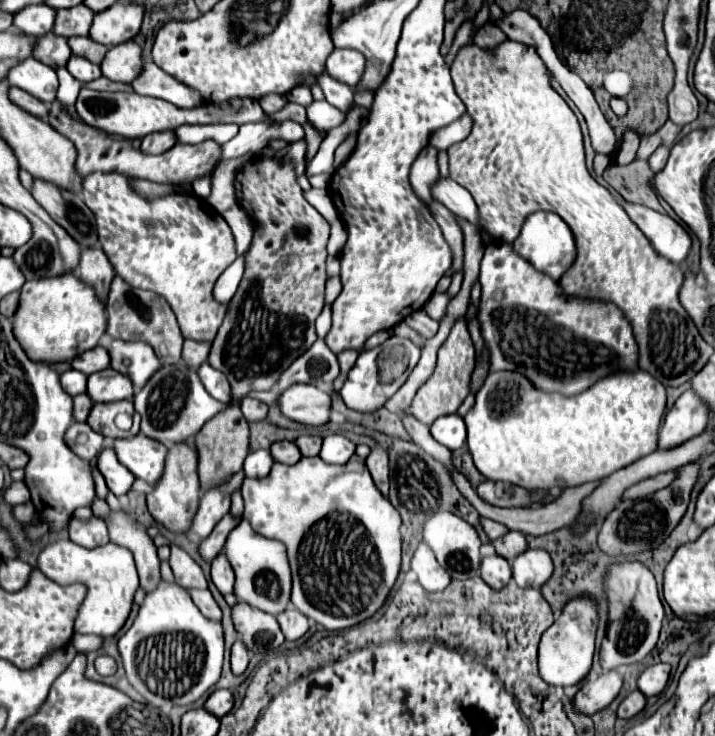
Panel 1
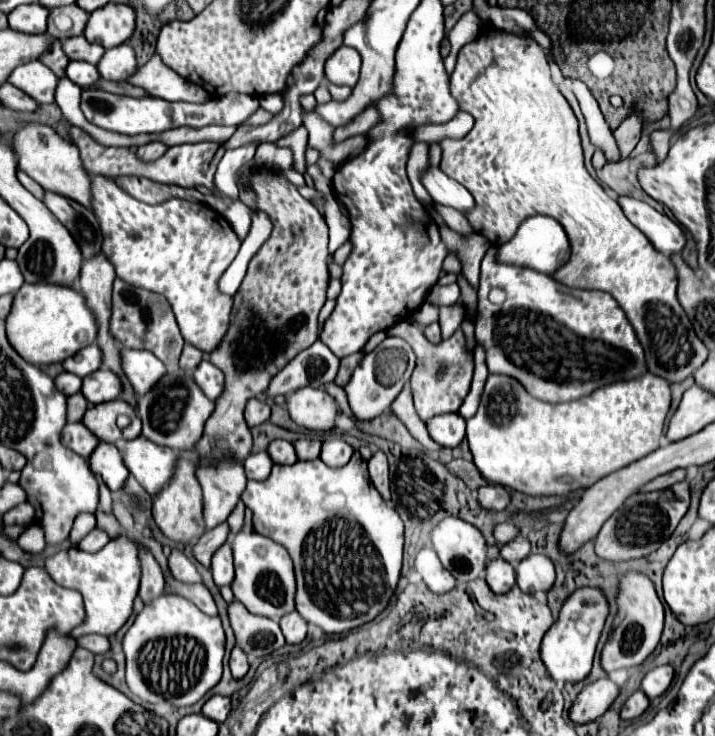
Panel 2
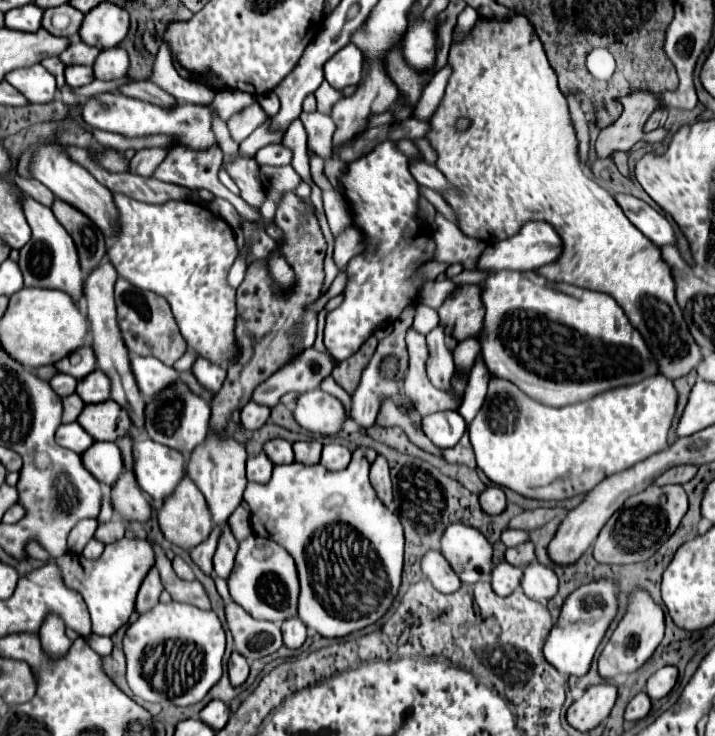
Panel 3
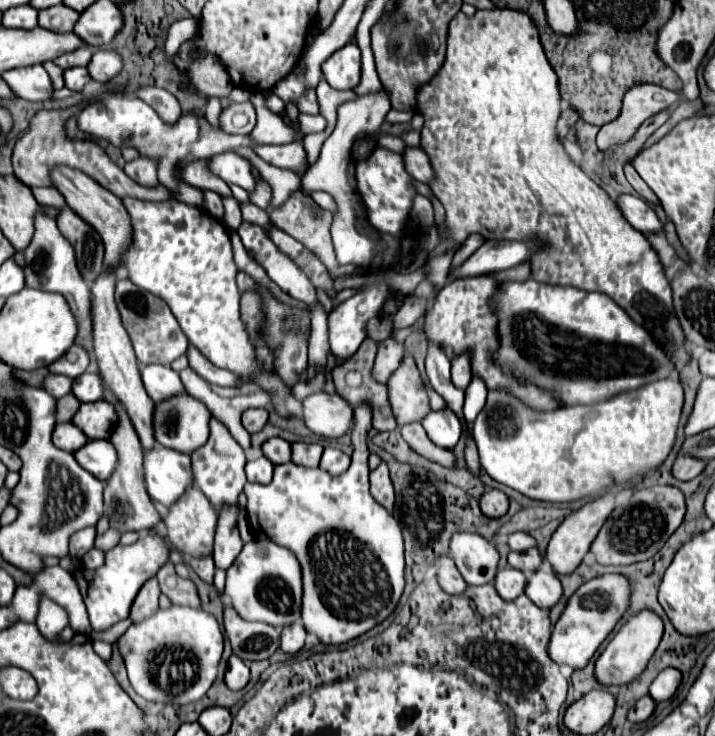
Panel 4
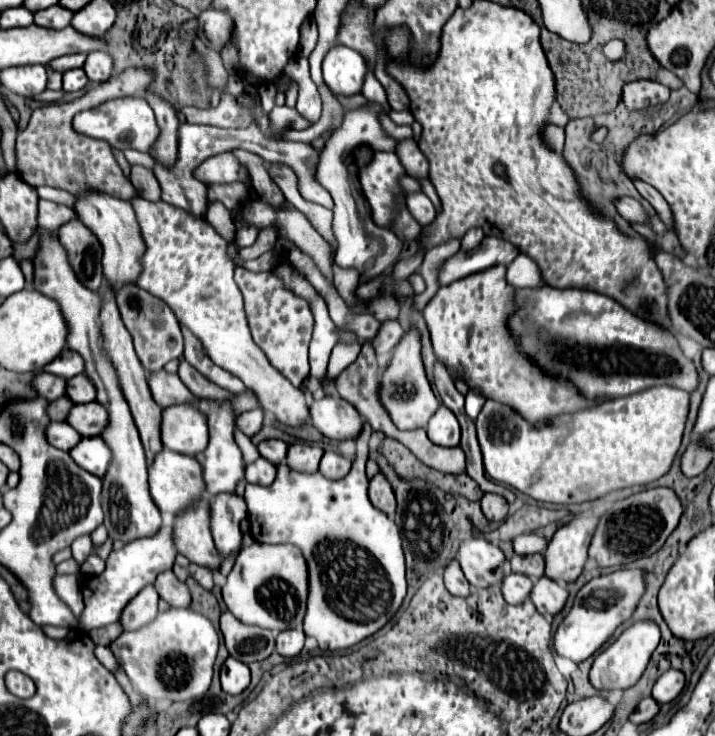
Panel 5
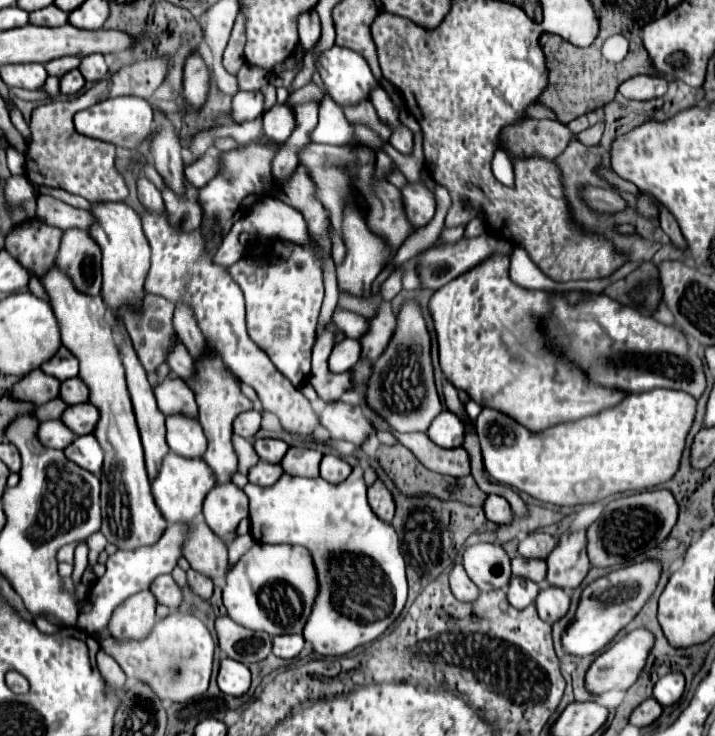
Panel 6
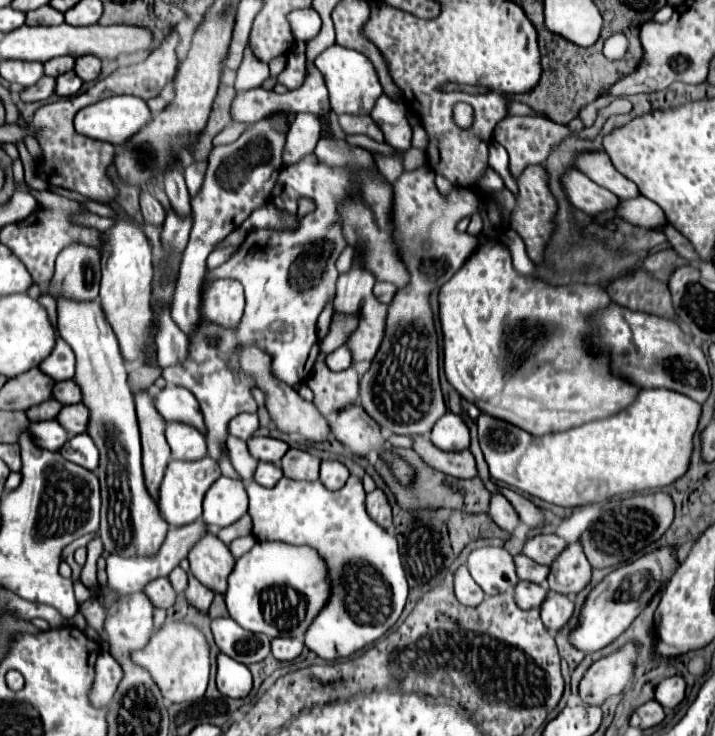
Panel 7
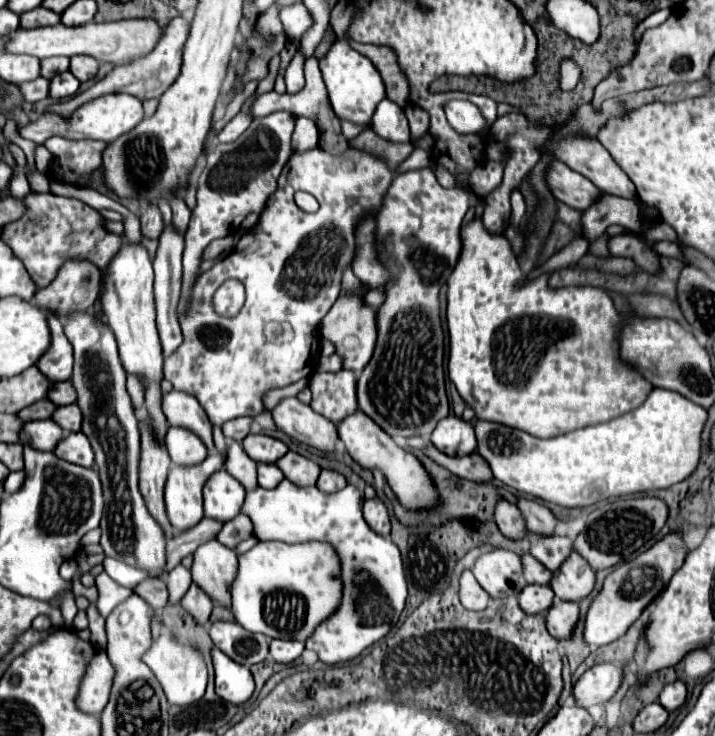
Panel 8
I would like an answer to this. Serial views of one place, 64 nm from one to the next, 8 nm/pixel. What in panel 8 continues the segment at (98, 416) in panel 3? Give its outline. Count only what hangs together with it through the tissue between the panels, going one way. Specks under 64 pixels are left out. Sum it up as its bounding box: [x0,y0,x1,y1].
[52,404,82,434]

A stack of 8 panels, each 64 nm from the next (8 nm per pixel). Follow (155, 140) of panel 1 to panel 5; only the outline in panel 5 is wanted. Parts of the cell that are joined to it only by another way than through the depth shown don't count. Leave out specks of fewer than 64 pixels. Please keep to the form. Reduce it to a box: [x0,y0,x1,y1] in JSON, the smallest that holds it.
[130,164,160,200]

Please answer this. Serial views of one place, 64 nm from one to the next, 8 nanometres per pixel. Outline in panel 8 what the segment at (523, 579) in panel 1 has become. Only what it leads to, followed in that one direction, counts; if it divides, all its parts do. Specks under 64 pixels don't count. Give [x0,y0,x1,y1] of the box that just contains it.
[544,598,578,638]

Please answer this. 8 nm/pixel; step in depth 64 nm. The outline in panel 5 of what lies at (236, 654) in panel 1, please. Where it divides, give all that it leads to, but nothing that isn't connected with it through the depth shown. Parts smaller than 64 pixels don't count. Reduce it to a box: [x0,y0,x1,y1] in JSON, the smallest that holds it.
[220,658,250,694]

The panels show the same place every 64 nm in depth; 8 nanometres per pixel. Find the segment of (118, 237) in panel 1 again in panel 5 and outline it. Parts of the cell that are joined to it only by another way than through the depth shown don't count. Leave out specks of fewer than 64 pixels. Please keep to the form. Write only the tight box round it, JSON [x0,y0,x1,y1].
[130,196,308,426]

